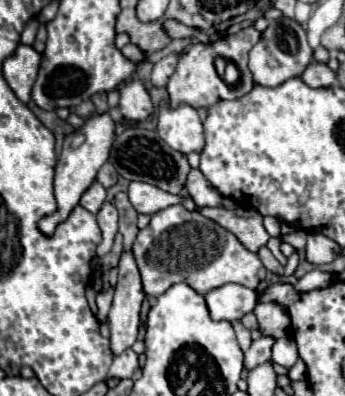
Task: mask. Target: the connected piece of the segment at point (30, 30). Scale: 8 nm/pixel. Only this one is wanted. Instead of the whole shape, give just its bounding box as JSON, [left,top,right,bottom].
[20,18,39,45]

